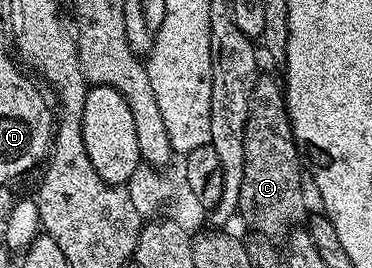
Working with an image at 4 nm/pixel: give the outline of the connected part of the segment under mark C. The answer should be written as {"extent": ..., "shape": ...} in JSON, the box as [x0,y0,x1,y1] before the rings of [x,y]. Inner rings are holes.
{"extent":[239,72,304,239],"shape":[[[261,72],[250,95],[250,111],[246,119],[246,167],[242,167],[242,191],[240,192],[239,216],[249,225],[253,234],[271,239],[283,238],[290,227],[301,224],[304,217],[304,185],[300,182],[302,154],[292,139],[292,124],[288,110],[284,108],[284,91],[279,80]]]}

